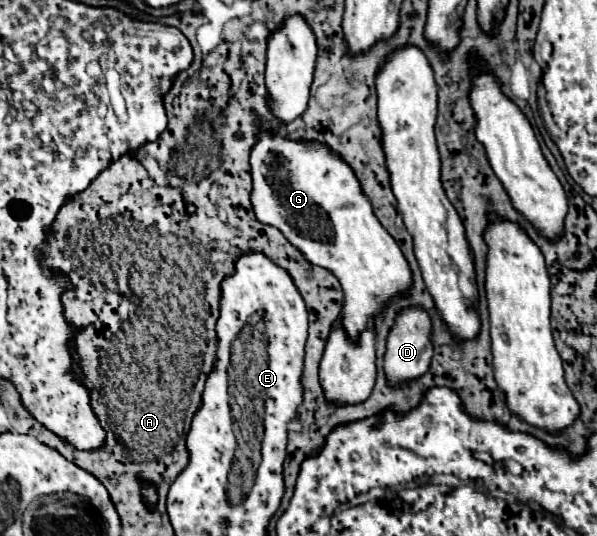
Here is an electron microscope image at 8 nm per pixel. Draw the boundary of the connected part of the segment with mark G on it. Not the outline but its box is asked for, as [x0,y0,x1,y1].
[249,126,411,338]

